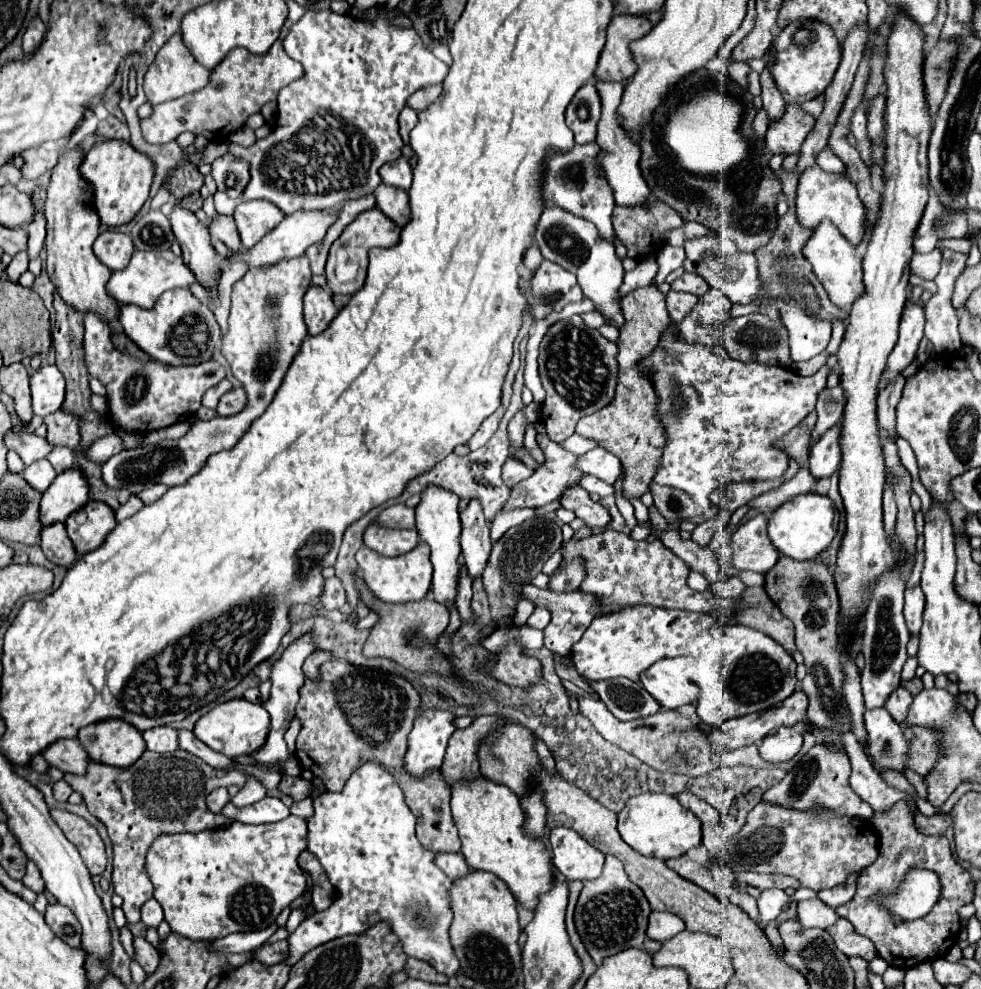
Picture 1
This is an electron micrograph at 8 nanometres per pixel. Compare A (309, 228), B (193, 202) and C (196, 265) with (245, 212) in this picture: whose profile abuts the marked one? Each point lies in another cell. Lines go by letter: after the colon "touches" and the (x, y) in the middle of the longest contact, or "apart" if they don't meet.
A: touches (265, 235)
B: apart
C: apart

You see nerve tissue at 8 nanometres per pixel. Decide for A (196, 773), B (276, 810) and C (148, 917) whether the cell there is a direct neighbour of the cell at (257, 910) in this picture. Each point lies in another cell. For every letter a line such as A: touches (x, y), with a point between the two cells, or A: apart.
A: touches (170, 833)
B: touches (260, 823)
C: touches (160, 905)

